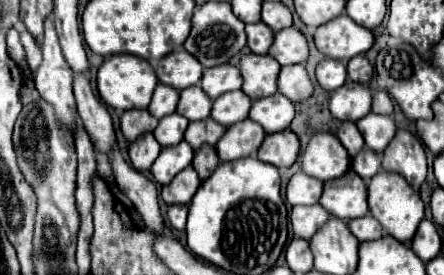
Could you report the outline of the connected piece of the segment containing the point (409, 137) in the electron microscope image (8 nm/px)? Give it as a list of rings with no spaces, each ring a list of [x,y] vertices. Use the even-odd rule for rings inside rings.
[[[398,130],[394,140],[386,146],[382,168],[402,174],[414,190],[420,190],[426,178],[426,152],[422,142],[412,132]]]

